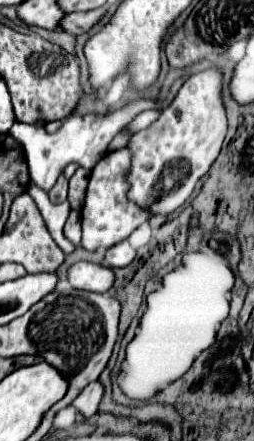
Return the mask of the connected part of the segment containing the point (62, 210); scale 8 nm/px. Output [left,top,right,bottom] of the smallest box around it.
[26,181,76,255]

